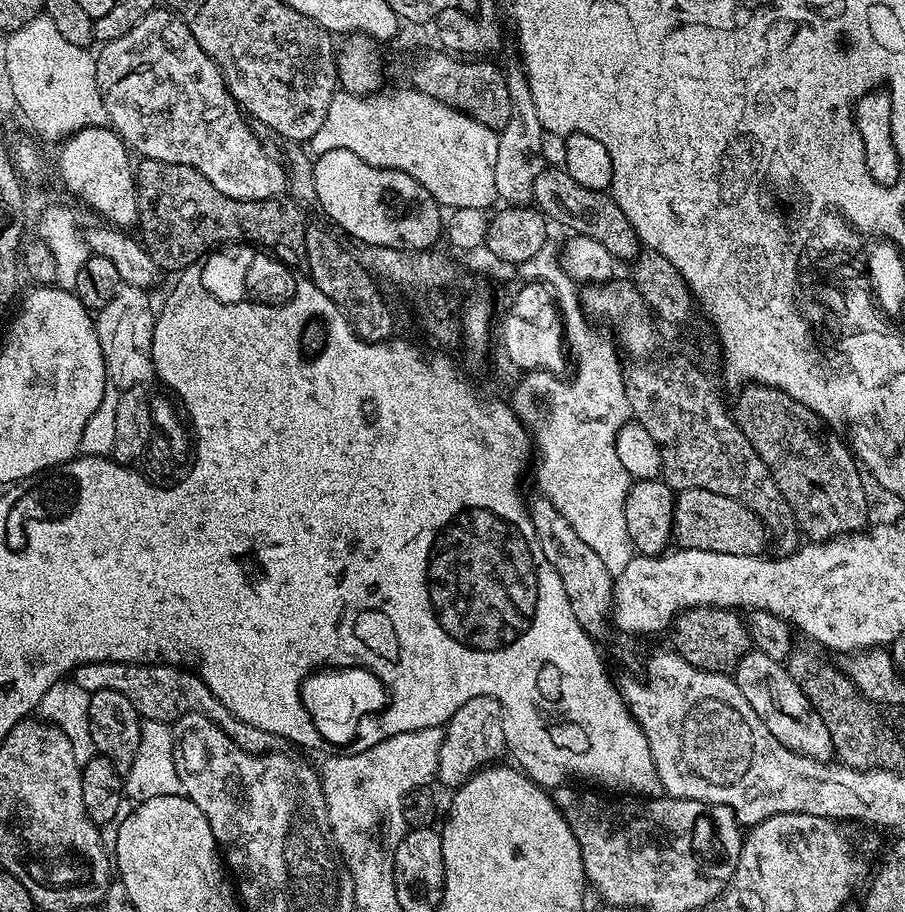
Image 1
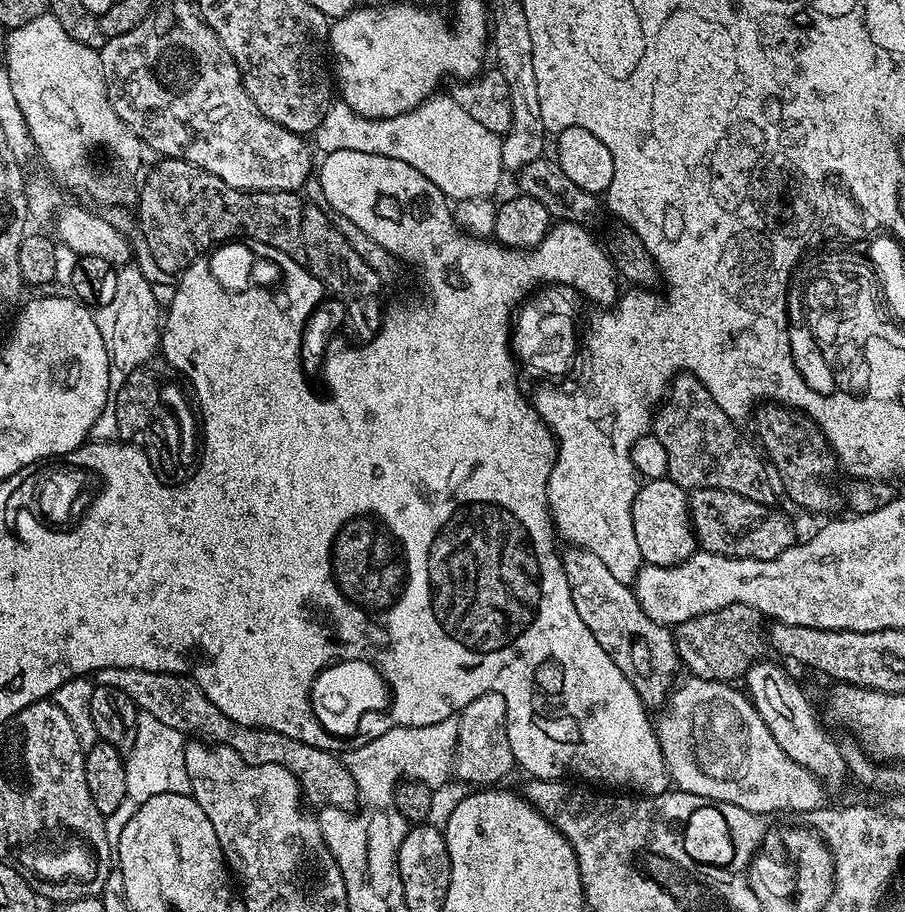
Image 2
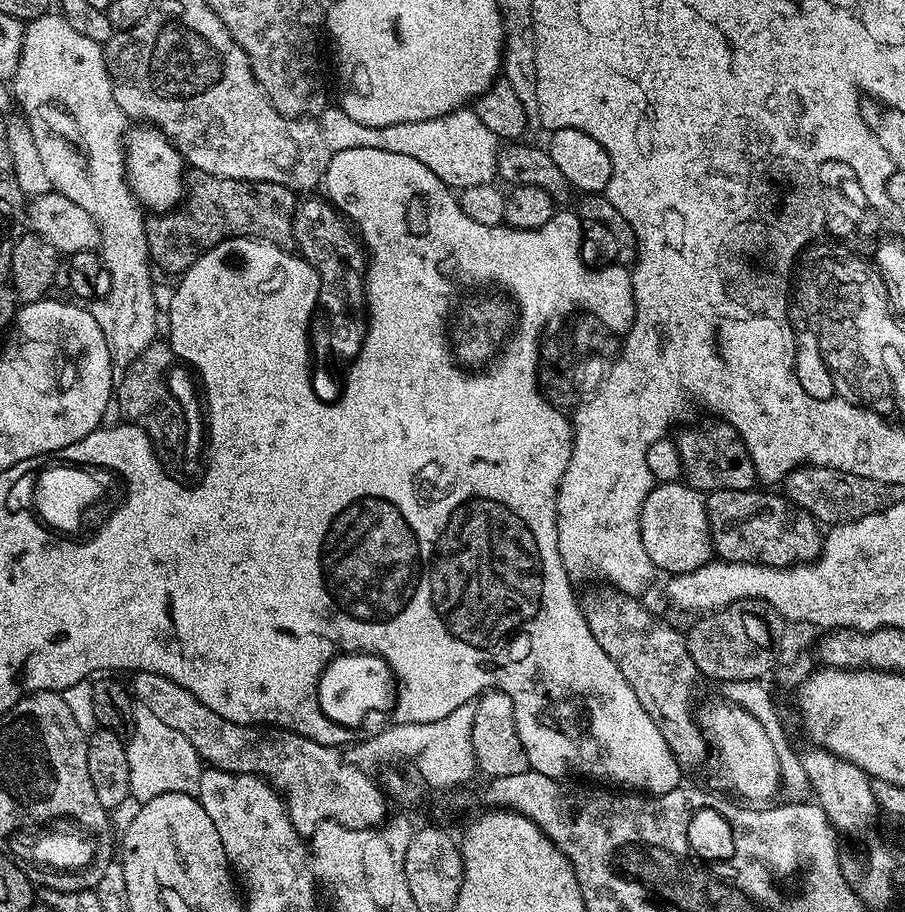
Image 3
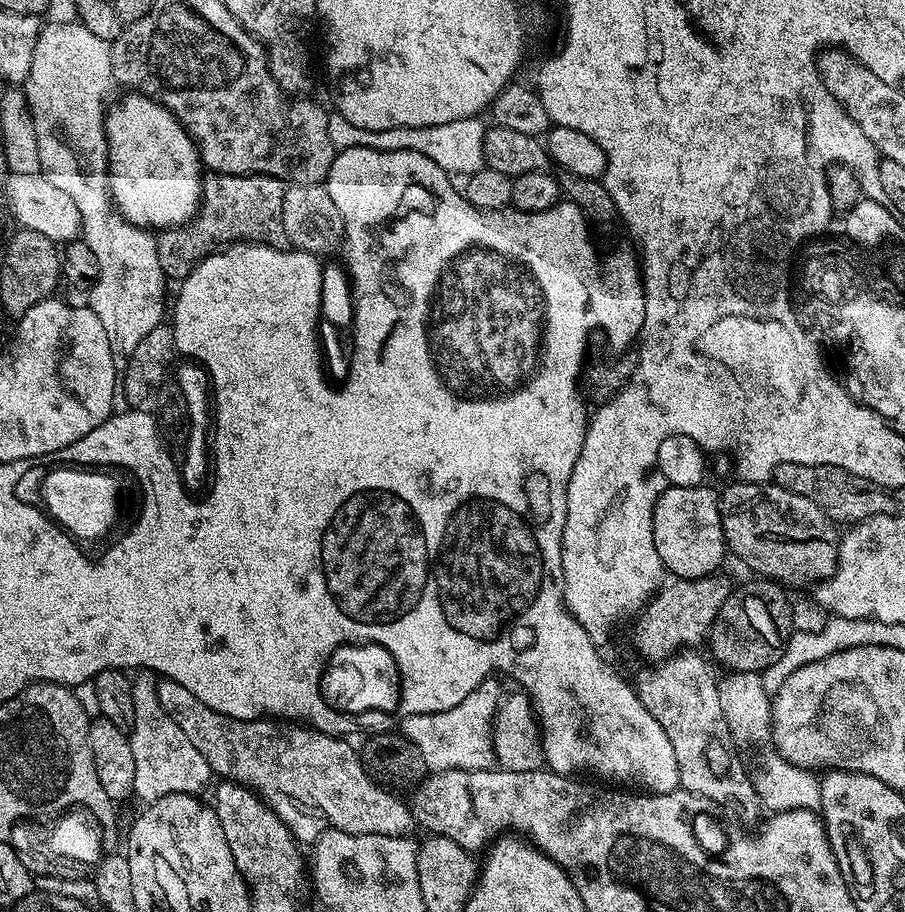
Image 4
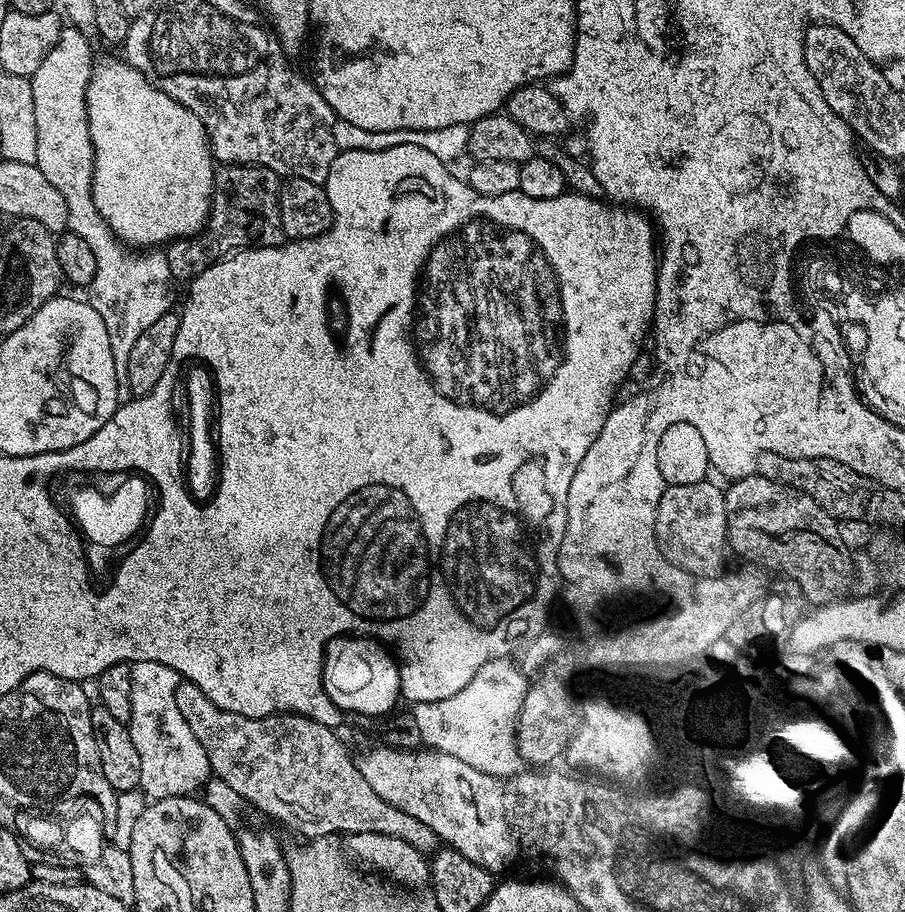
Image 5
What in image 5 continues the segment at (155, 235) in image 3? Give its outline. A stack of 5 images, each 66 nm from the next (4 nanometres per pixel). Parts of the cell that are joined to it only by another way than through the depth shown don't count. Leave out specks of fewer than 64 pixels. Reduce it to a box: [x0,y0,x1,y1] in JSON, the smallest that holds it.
[164,164,285,282]

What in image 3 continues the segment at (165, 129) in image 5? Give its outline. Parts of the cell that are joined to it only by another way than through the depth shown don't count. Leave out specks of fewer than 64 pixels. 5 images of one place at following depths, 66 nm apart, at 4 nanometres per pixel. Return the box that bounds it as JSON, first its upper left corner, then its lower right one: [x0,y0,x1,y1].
[124,126,186,213]

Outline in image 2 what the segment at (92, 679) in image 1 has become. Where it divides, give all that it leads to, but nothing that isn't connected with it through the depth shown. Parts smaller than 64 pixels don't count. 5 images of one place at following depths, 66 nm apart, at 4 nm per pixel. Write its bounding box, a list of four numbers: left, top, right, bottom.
[94,668,357,810]

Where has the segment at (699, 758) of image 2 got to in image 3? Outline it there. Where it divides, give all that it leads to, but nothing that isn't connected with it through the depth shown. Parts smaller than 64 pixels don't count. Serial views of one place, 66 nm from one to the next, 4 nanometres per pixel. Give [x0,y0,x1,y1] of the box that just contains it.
[698,698,781,802]

